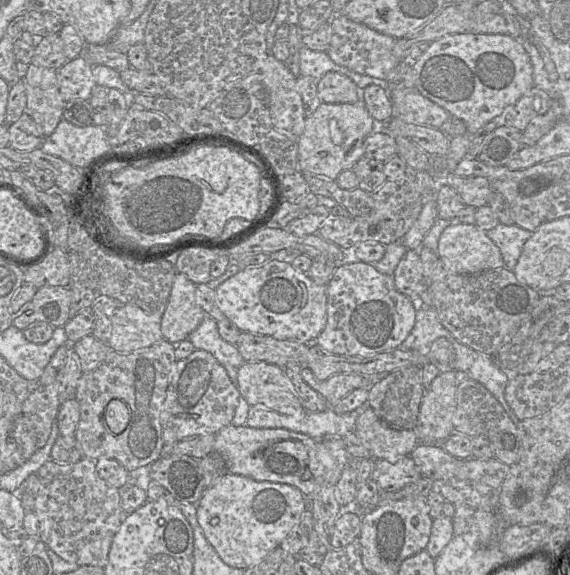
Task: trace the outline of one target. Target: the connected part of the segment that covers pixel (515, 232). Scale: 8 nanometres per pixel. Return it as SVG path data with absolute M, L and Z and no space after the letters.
M498 224L486 232L487 236L500 249L504 267L513 270L521 255L523 245L531 237L532 232L515 224Z

